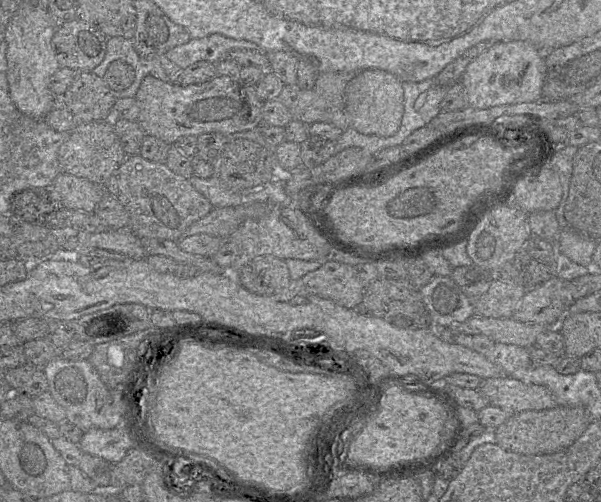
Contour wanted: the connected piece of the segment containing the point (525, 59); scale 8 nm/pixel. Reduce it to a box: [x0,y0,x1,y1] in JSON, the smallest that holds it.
[460,41,546,109]

